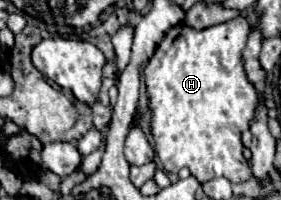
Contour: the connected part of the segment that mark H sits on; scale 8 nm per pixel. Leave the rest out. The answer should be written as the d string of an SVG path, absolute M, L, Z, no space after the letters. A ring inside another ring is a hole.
M237 16L229 22L205 28L201 32L179 24L167 32L153 58L145 66L145 86L151 110L151 136L155 142L155 152L163 164L165 172L177 174L183 166L201 182L213 178L227 178L229 182L245 182L251 178L249 162L243 156L241 132L251 126L257 112L257 90L247 80L243 66L243 48L249 36L249 24L243 16Z

